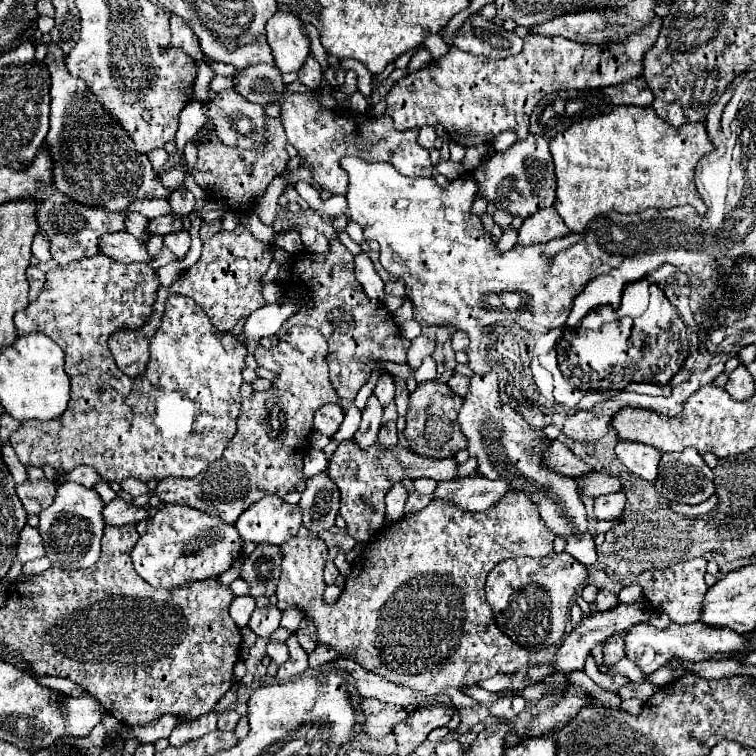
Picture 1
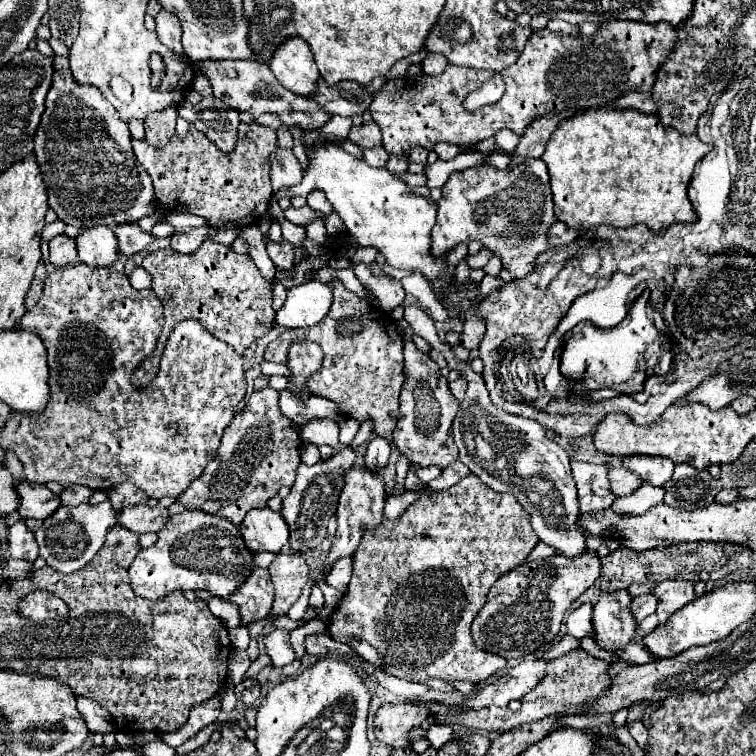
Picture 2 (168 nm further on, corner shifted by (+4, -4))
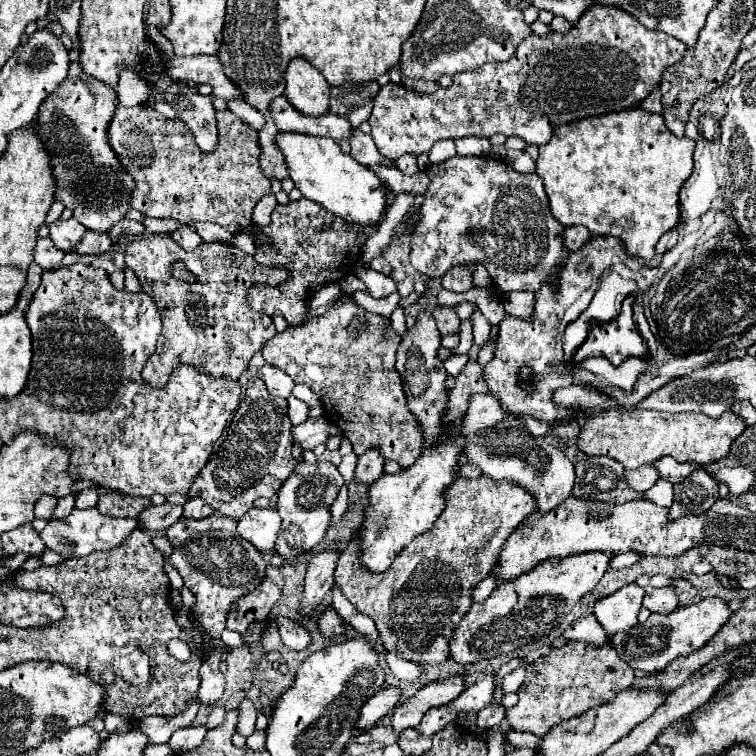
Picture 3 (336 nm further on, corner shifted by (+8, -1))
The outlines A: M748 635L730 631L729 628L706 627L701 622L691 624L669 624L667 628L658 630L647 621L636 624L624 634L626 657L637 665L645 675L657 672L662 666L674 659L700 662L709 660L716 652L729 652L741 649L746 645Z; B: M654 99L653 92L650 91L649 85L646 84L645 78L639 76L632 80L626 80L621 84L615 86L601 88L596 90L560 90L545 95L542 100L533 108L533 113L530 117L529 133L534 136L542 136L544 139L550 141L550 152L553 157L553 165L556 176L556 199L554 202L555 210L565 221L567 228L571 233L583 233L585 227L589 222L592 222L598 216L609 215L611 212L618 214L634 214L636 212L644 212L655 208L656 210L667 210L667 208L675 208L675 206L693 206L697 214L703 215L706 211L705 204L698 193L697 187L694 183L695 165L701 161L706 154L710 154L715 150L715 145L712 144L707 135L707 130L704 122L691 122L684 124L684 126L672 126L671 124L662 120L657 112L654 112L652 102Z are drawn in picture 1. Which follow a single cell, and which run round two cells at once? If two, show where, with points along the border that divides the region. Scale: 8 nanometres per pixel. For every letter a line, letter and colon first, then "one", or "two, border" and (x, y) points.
A: one
B: two, border (651, 106), (616, 105), (608, 112), (586, 117), (581, 121), (573, 123), (549, 140)

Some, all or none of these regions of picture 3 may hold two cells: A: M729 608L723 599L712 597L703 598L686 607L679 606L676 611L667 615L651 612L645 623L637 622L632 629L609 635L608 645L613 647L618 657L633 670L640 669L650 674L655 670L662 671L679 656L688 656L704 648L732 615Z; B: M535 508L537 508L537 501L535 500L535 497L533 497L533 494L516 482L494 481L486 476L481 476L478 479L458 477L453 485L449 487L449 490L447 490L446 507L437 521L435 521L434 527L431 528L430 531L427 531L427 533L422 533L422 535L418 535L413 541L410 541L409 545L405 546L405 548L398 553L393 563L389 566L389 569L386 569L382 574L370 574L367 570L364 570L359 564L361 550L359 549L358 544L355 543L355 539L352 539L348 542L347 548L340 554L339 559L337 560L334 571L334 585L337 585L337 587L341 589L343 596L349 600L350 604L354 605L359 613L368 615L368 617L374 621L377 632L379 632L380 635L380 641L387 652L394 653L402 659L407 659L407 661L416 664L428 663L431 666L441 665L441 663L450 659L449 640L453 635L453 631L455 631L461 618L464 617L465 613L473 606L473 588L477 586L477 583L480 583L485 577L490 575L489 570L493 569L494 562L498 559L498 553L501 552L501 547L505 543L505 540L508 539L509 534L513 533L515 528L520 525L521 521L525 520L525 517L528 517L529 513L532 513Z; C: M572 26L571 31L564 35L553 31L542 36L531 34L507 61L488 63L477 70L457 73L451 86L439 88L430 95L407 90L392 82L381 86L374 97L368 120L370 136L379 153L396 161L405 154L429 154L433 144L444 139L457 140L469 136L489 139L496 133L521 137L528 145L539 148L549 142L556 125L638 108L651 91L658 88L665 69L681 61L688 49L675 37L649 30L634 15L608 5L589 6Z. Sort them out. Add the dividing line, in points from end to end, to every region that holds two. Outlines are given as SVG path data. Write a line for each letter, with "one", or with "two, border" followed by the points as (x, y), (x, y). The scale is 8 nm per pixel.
A: one
B: one
C: one

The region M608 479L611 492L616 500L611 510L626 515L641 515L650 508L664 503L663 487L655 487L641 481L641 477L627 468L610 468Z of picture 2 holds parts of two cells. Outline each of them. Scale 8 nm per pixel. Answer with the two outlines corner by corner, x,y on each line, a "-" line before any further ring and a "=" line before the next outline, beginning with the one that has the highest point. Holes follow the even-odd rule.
619,466
619,468
610,468
608,479
611,492
616,498
629,496
629,494
636,491
641,484
644,484
640,476
633,474
633,472
629,472
629,470
623,466
=
641,484
636,491
622,498
616,498
611,503
611,510
626,515
641,515
650,508
664,503
663,487
655,487
649,484

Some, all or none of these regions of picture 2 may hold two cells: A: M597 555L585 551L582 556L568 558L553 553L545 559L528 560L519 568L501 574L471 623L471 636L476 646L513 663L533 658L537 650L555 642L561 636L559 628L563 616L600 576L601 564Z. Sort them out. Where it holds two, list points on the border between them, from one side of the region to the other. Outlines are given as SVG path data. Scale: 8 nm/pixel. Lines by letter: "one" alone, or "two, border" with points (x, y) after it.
A: one

